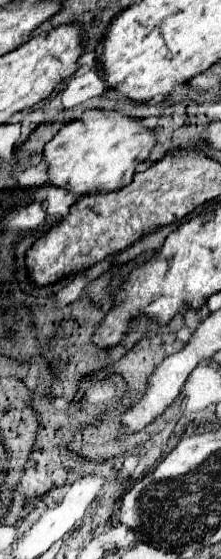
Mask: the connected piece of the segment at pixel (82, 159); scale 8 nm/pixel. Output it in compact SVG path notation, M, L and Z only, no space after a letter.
M87 109L81 119L65 123L45 145L43 155L49 165L49 183L79 195L121 189L131 183L137 165L149 157L155 145L155 129L145 127L139 117L127 117L121 111Z

